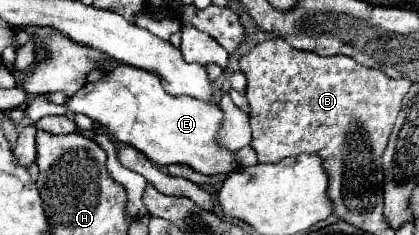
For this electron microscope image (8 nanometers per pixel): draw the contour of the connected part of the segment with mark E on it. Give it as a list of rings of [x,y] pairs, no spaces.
[[[120,65],[112,69],[106,79],[84,85],[64,105],[52,105],[44,97],[36,97],[26,109],[26,115],[32,121],[38,121],[44,115],[66,113],[88,115],[92,121],[106,127],[116,141],[136,147],[156,165],[188,165],[202,175],[220,175],[244,169],[236,151],[222,147],[222,143],[218,141],[224,117],[218,105],[174,97],[164,91],[156,75],[150,75],[148,71],[138,71],[130,65]]]

